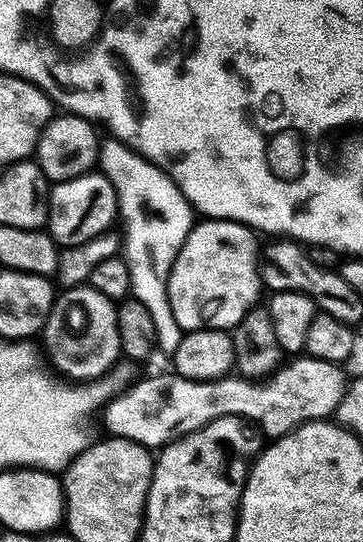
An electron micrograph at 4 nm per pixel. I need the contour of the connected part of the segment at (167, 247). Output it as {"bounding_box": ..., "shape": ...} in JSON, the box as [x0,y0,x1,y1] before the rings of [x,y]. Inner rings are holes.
{"bounding_box":[98,139,197,355],"shape":[[[107,139],[99,146],[98,168],[104,177],[113,183],[115,194],[119,200],[119,217],[121,225],[121,253],[129,267],[131,276],[131,293],[141,303],[145,303],[145,308],[149,311],[149,316],[153,318],[155,328],[155,343],[158,352],[161,354],[173,355],[177,351],[177,343],[181,343],[185,330],[173,319],[173,307],[169,307],[169,291],[167,290],[167,280],[171,274],[173,263],[177,259],[177,251],[181,243],[189,235],[191,226],[196,224],[197,214],[192,209],[190,203],[185,199],[185,195],[173,183],[173,179],[163,169],[130,149],[128,145],[118,139]]]}

